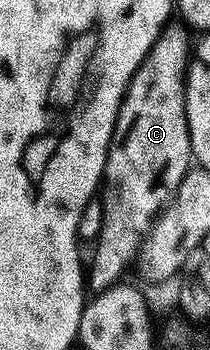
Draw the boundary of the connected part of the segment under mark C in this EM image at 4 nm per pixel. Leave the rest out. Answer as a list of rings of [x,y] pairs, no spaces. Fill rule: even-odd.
[[[167,22],[126,86],[126,95],[110,138],[104,182],[100,187],[102,232],[96,240],[98,248],[94,251],[94,260],[88,263],[91,292],[106,291],[121,280],[118,278],[135,260],[146,232],[166,204],[177,195],[182,178],[191,170],[186,120],[186,69],[191,62],[191,32],[181,22]]]

